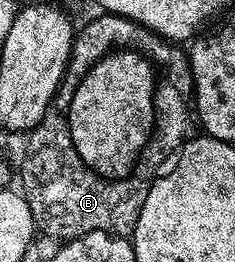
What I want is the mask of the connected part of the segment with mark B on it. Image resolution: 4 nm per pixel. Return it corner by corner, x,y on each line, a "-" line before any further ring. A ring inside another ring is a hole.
49,109
36,127
26,136
31,152
23,159
23,187
21,194
27,200
35,218
36,228
52,241
75,239
94,231
104,231
110,235
131,237
135,234
135,187
131,187
131,199
127,191
115,191
99,183
101,176
81,161
69,133
69,125
64,112

